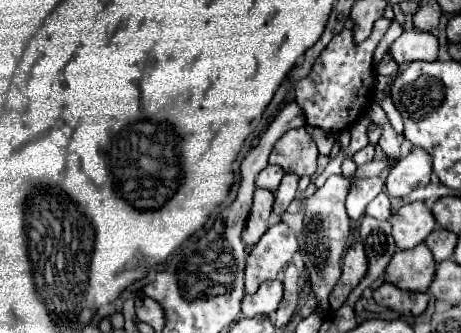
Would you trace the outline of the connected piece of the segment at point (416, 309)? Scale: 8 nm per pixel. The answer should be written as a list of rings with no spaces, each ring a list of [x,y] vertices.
[[[383,283],[379,289],[373,291],[373,299],[377,305],[389,307],[403,315],[421,315],[427,309],[429,293],[403,291],[391,283]]]

